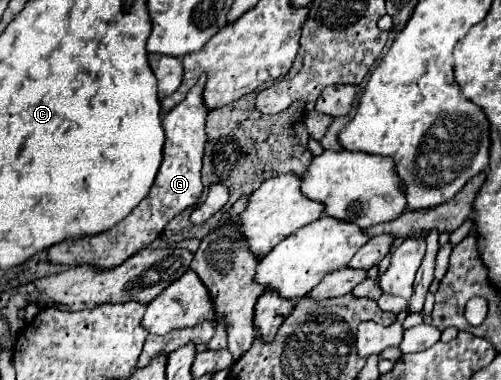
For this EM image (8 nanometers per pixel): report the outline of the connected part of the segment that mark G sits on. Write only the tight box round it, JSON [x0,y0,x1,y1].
[47,76,207,270]

